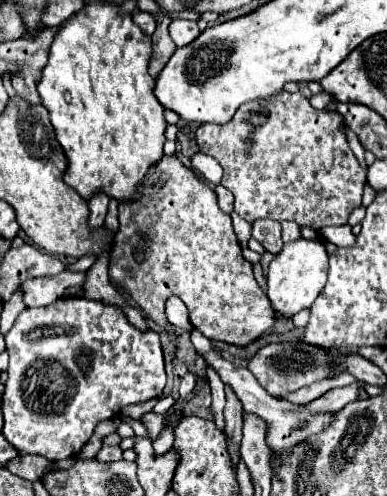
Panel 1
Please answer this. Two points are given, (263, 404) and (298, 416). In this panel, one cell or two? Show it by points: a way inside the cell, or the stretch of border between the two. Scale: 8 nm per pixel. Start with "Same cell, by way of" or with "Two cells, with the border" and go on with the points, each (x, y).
Same cell, by way of (278, 417)

